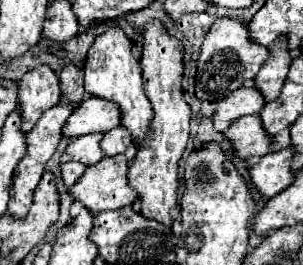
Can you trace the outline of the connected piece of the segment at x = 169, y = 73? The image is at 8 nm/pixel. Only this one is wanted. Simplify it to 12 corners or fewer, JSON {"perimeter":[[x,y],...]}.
{"perimeter":[[143,34],[153,122],[129,164],[141,214],[167,228],[189,140],[183,46]]}

